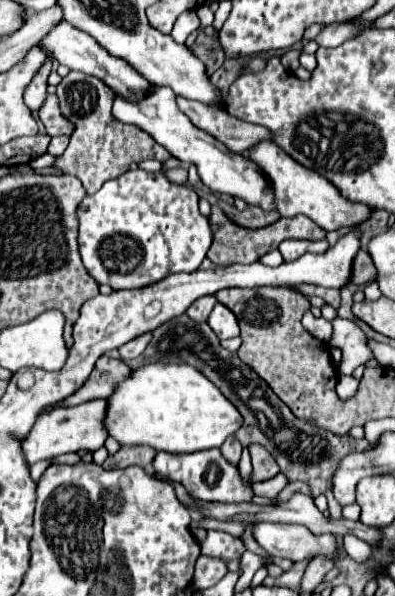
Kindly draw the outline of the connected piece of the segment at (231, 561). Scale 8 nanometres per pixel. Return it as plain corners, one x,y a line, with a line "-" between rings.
219,530
207,531
207,537
201,543
203,555
223,559
231,572
239,571
240,557
245,550
245,545
240,538

